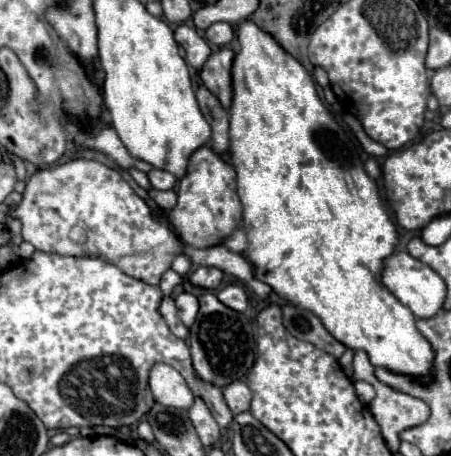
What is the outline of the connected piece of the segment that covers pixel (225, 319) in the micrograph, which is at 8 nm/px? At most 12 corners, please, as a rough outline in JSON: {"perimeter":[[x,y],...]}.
{"perimeter":[[210,291],[190,327],[194,373],[222,389],[254,363],[250,321]]}

